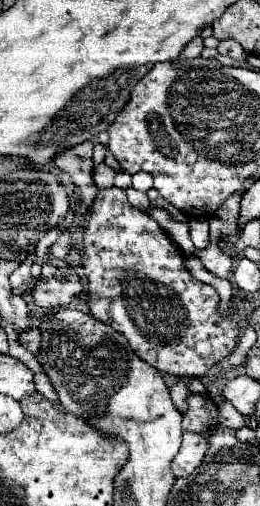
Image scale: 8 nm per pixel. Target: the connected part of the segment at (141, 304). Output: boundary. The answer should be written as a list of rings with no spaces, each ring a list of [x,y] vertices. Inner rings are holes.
[[[98,190],[88,228],[84,230],[82,256],[82,268],[88,276],[88,304],[92,316],[124,334],[136,356],[140,356],[146,364],[152,364],[158,372],[174,374],[178,378],[202,378],[216,362],[234,350],[242,330],[242,320],[234,312],[226,318],[218,314],[218,292],[196,280],[184,268],[182,250],[164,234],[160,224],[148,212],[130,206],[124,190]]]

